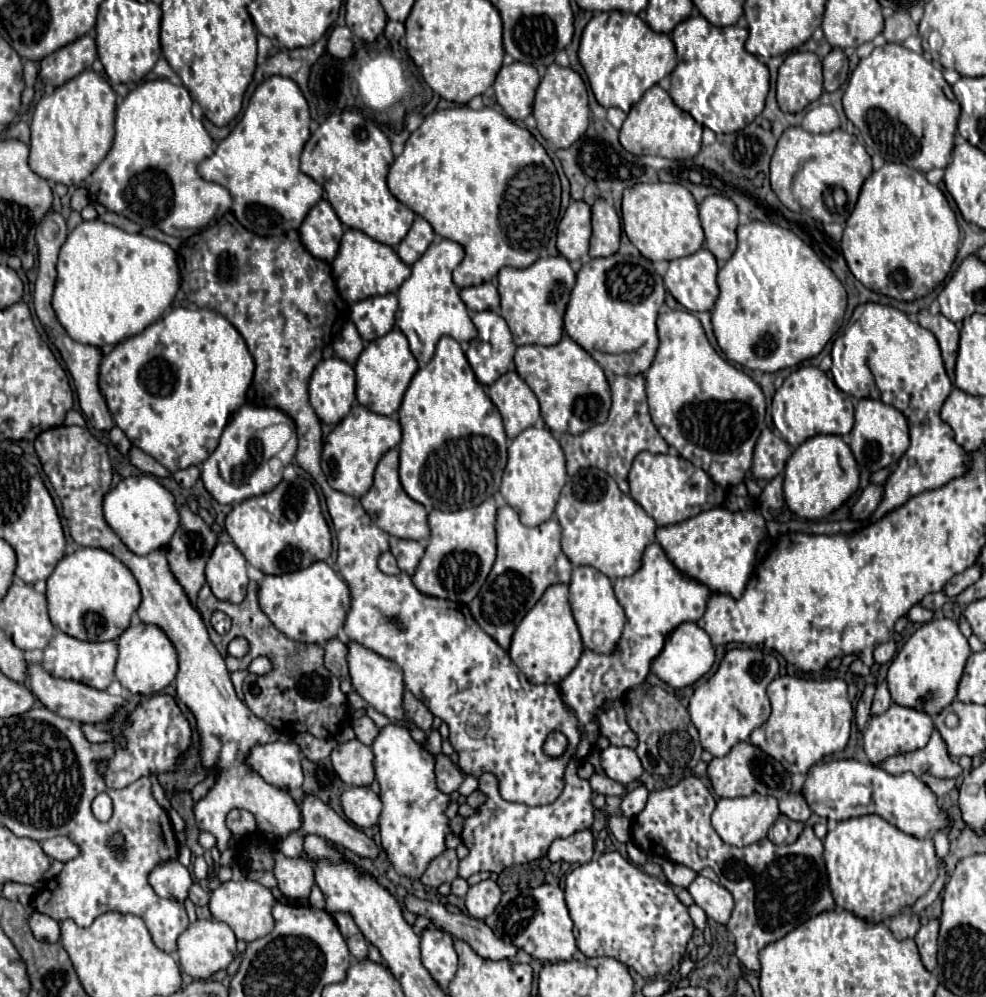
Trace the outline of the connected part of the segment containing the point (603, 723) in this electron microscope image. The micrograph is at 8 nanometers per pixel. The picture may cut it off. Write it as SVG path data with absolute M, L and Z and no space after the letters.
M612 699L602 705L598 713L598 725L600 725L600 735L608 737L610 745L630 747L630 749L638 747L638 737L626 723L622 699Z

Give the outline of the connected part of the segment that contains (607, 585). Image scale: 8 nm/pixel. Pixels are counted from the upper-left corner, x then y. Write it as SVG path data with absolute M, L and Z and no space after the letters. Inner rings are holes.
M574 567L572 581L570 581L570 607L572 607L574 619L576 619L578 631L582 635L584 649L590 649L600 655L614 653L618 647L618 641L622 637L626 617L624 617L624 611L622 611L618 599L614 597L614 589L612 589L610 579L594 567ZM598 631L604 635L604 641L600 645L596 645L592 641L592 635Z

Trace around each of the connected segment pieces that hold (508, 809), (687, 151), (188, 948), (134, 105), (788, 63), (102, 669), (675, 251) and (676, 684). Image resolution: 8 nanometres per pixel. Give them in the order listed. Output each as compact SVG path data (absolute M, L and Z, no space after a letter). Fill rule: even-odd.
M574 759L570 761L564 773L566 785L562 795L550 805L528 807L524 803L504 801L496 789L496 777L492 773L484 773L478 781L480 781L478 791L486 795L486 801L470 817L464 819L460 839L470 853L458 865L458 875L462 879L468 879L470 875L480 871L500 873L502 869L514 863L530 863L534 859L542 859L548 855L550 843L554 839L564 839L574 835L576 831L584 831L592 827L592 819L594 819L592 789L588 781L578 777Z
M654 85L644 93L640 99L640 105L636 103L620 131L620 143L624 149L634 153L634 145L642 147L642 153L646 155L660 155L666 159L690 159L698 155L702 145L702 127L692 119L690 113L678 109L670 95L660 87Z
M196 919L188 925L188 929L178 937L176 943L180 967L194 979L206 979L212 973L224 969L232 961L232 955L236 951L236 937L232 929L218 919Z
M166 79L140 83L116 109L116 137L106 159L94 169L90 197L102 203L108 211L128 217L142 227L174 227L174 229L204 229L214 219L228 191L216 183L204 181L196 167L214 153L214 141L202 121L192 115L192 99L184 85L172 85Z
M794 51L778 69L776 97L784 113L798 113L822 95L822 63L816 53Z
M56 633L48 647L44 649L44 661L42 667L62 679L74 679L84 685L90 685L94 689L106 689L114 681L114 667L116 667L116 657L118 657L118 645L116 641L104 641L104 643L88 643L74 639L66 633Z
M638 183L624 191L622 225L632 245L650 261L672 261L692 255L704 243L698 207L690 191L678 183Z
M682 623L670 633L660 655L652 661L652 673L670 687L682 689L686 685L696 683L702 675L710 671L712 665L714 665L714 647L710 643L710 637L696 623Z

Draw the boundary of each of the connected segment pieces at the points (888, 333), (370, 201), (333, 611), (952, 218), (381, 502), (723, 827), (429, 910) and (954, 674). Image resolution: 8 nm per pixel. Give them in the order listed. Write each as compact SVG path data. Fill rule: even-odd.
M864 303L858 305L848 329L844 331L844 335L840 335L834 341L832 347L832 377L834 383L848 395L856 397L856 399L880 399L892 407L896 407L898 411L902 411L908 419L908 427L910 427L910 447L908 451L902 455L902 459L898 461L896 469L890 473L890 477L884 483L884 497L878 505L878 509L874 511L874 515L868 519L870 523L882 519L886 513L890 513L892 509L900 507L902 503L906 503L908 499L912 499L914 495L922 493L922 491L930 491L930 489L938 489L942 485L946 485L950 479L962 475L968 469L968 453L956 445L954 441L954 433L952 429L940 419L940 409L942 403L946 401L946 397L950 395L952 383L946 375L942 357L940 357L940 347L938 341L934 339L934 335L930 331L926 331L924 327L920 327L918 323L910 321L906 313L902 313L896 307L890 305L880 305L880 303ZM870 353L876 353L880 357L880 371L870 367Z
M354 111L330 115L320 125L320 133L322 135L312 149L310 141L306 143L306 151L300 157L300 169L324 187L330 205L344 225L370 235L378 243L396 247L410 231L414 213L386 187L386 175L394 161L388 137Z
M316 561L294 573L264 575L258 583L258 603L274 627L286 637L300 643L324 645L328 639L336 637L344 623L346 611L350 609L350 593L340 575L336 575L324 561Z
M886 163L880 171L874 171L862 185L858 203L846 221L842 253L852 275L868 289L898 301L916 301L928 295L946 279L958 253L958 241L960 229L956 215L950 209L944 193L936 185L928 183L922 171L898 163Z
M390 449L388 453L384 453L384 457L380 459L376 473L374 473L374 485L370 487L370 491L360 501L362 501L362 507L368 511L368 515L372 517L372 521L382 531L386 531L394 537L400 537L400 539L414 539L414 541L426 541L430 537L430 529L428 529L428 521L426 521L428 513L426 513L424 505L410 499L400 485L398 449Z
M752 793L748 797L734 797L734 799L718 799L716 809L712 813L712 827L714 831L728 843L734 847L746 847L752 845L756 841L766 839L768 829L774 825L774 821L778 819L780 811L778 811L778 799L770 797L770 795L760 795L760 793Z
M408 895L404 899L404 907L418 917L430 919L438 929L444 929L450 935L466 941L484 959L496 959L496 961L512 959L520 951L518 947L498 939L484 921L468 915L452 913L440 903L432 903L432 901Z
M942 617L924 623L904 643L900 653L890 663L886 681L892 701L904 707L920 709L932 717L938 715L956 697L958 681L962 677L962 669L966 665L968 655L970 655L968 639L962 635L956 621Z

